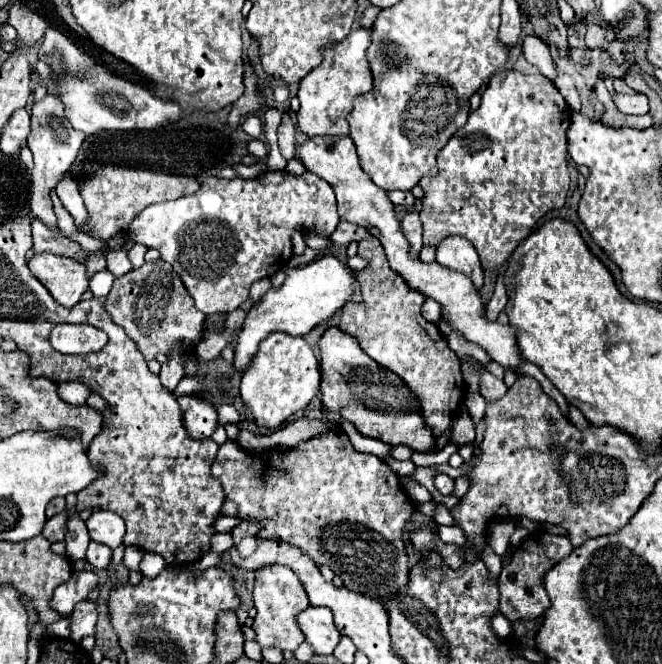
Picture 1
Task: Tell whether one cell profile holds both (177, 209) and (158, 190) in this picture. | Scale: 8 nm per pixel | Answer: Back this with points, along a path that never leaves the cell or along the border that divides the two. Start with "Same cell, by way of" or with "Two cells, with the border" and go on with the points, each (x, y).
Two cells, with the border (125, 234), (129, 224), (133, 221), (133, 218), (137, 217), (141, 210), (159, 202), (178, 200), (179, 198), (195, 194), (200, 188), (201, 180)

